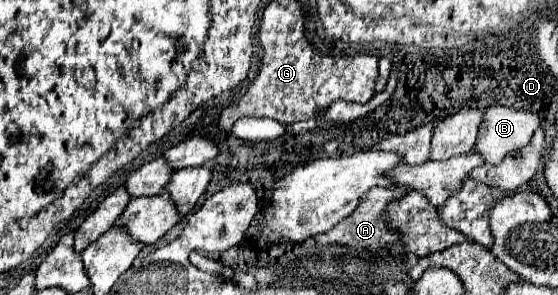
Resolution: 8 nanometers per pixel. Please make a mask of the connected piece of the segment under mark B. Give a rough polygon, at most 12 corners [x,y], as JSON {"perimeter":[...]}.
{"perimeter":[[490,106],[476,150],[498,164],[530,144],[540,116]]}

